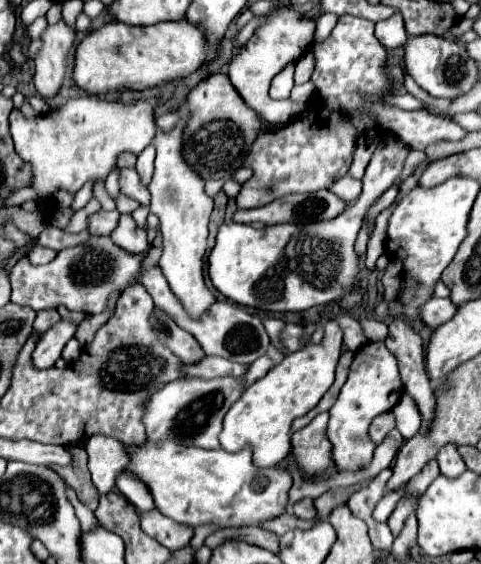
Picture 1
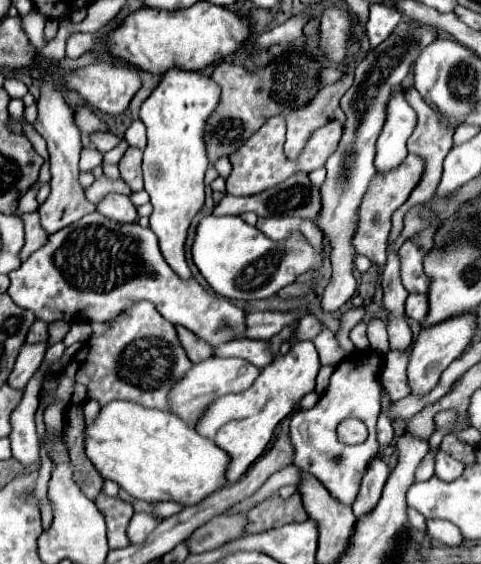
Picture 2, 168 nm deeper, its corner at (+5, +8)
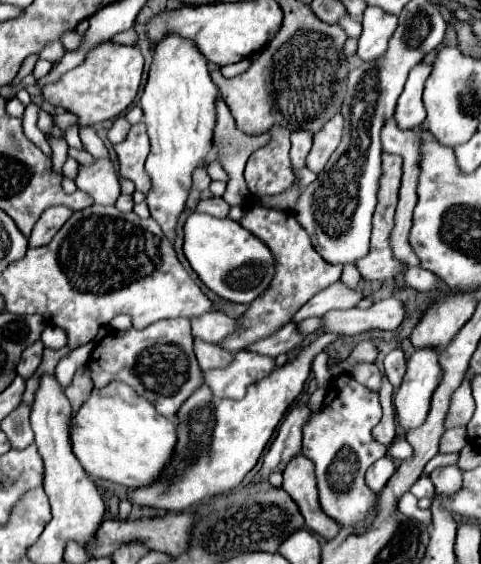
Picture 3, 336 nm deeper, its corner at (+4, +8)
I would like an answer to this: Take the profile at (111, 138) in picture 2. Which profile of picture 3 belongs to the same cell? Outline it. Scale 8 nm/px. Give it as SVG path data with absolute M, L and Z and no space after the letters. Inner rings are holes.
M63 111L63 113L55 113L55 115L53 115L53 123L55 123L59 129L67 129L67 127L75 125L77 119L75 119L75 115L71 115L69 111Z

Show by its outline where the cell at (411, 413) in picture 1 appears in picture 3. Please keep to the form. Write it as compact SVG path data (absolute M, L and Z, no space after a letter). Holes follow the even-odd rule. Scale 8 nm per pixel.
M395 347L385 359L383 359L383 365L385 365L385 375L387 379L391 381L391 385L397 389L401 385L401 379L405 375L405 355L403 355L403 349L401 347Z

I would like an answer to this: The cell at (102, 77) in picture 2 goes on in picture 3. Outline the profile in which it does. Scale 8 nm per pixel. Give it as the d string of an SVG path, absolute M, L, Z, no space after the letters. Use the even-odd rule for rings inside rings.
M105 41L93 47L79 67L67 71L57 83L47 85L43 89L43 97L51 105L61 105L69 113L77 115L79 125L95 125L125 113L139 91L141 79L143 79L143 55L139 47Z

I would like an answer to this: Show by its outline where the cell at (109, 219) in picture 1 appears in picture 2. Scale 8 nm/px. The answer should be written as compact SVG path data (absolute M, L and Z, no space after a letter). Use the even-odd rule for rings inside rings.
M40 69L42 75L42 89L40 89L40 99L38 99L38 119L34 123L34 129L46 139L48 143L48 153L50 153L50 195L48 199L40 205L38 213L42 219L42 227L48 233L56 233L60 229L64 229L70 223L76 223L78 219L82 219L84 215L96 211L96 205L90 203L84 195L84 189L78 181L78 159L80 159L80 151L82 151L82 143L80 143L80 131L72 121L72 109L68 107L68 103L64 101L64 91L58 87L58 83L52 79L48 69Z

